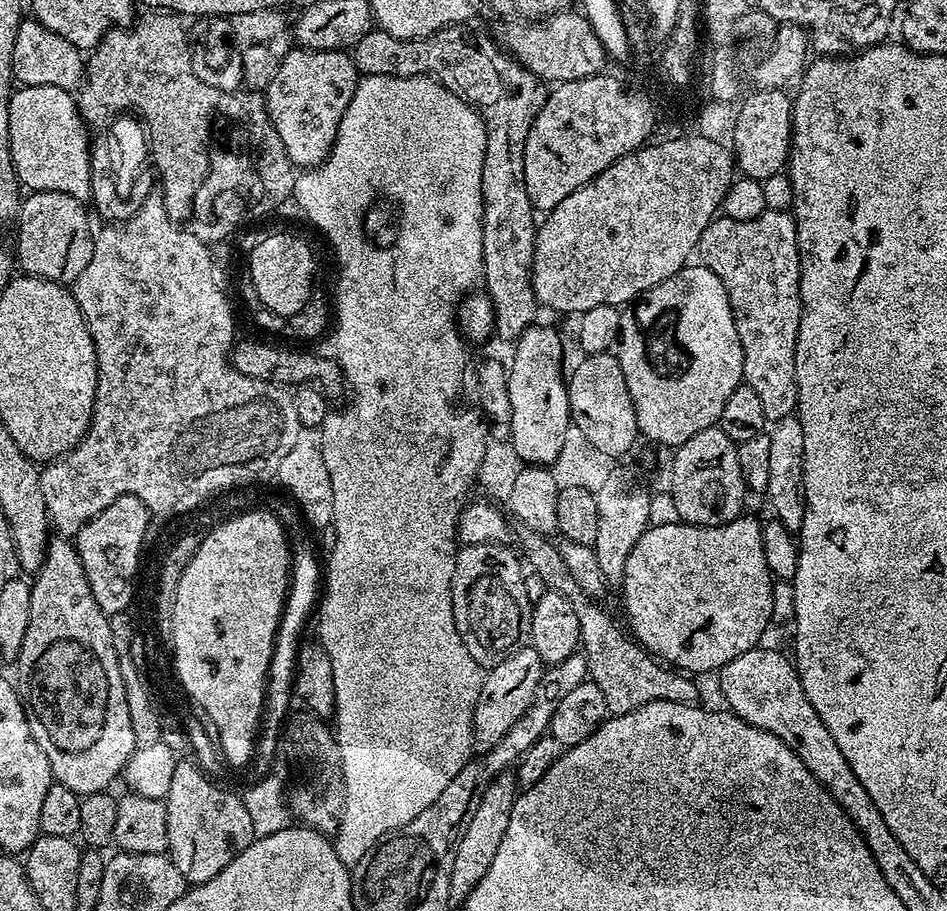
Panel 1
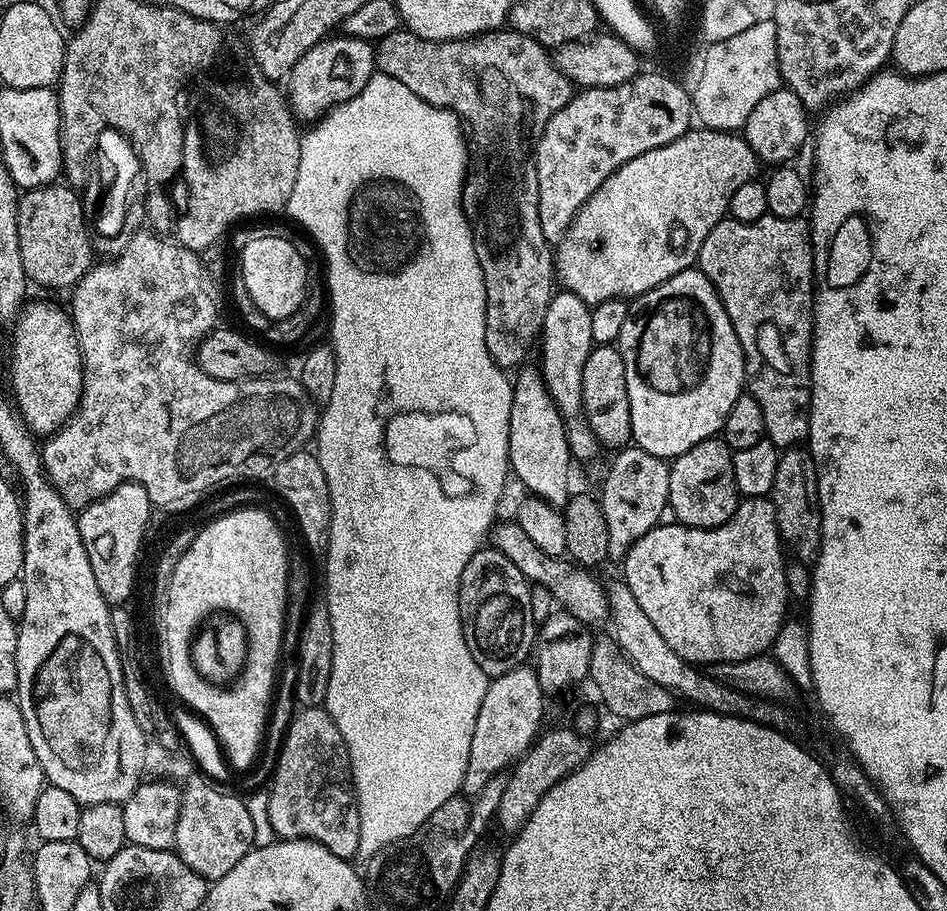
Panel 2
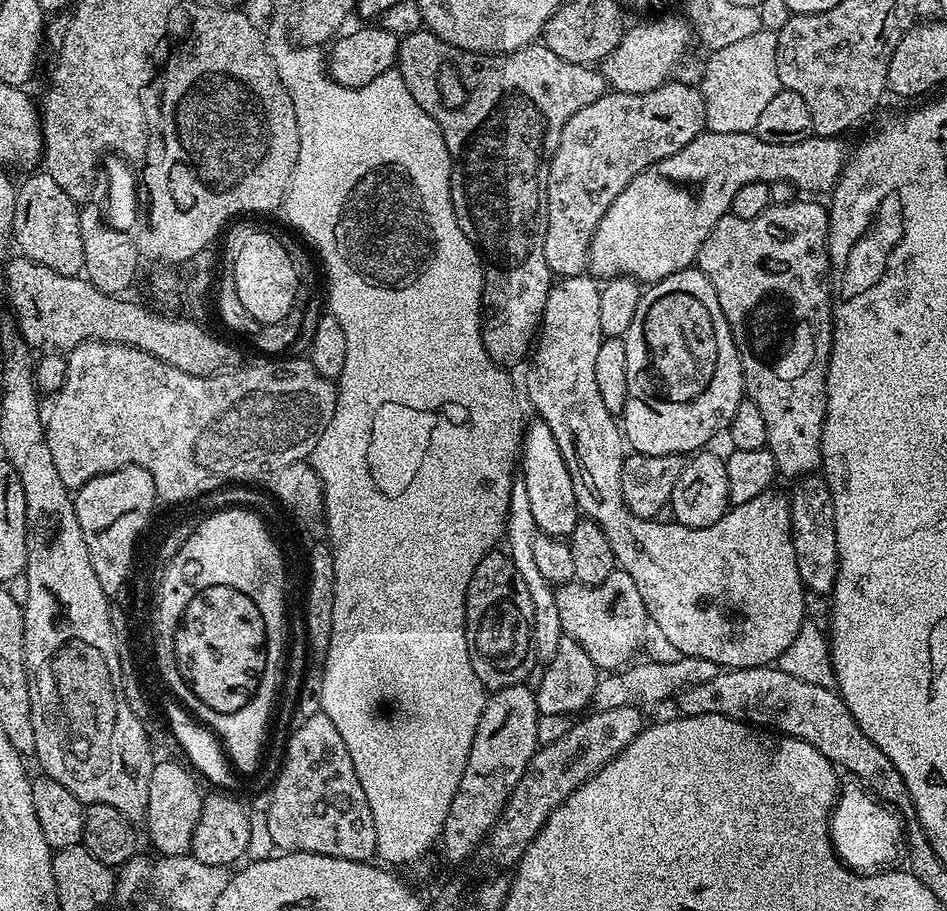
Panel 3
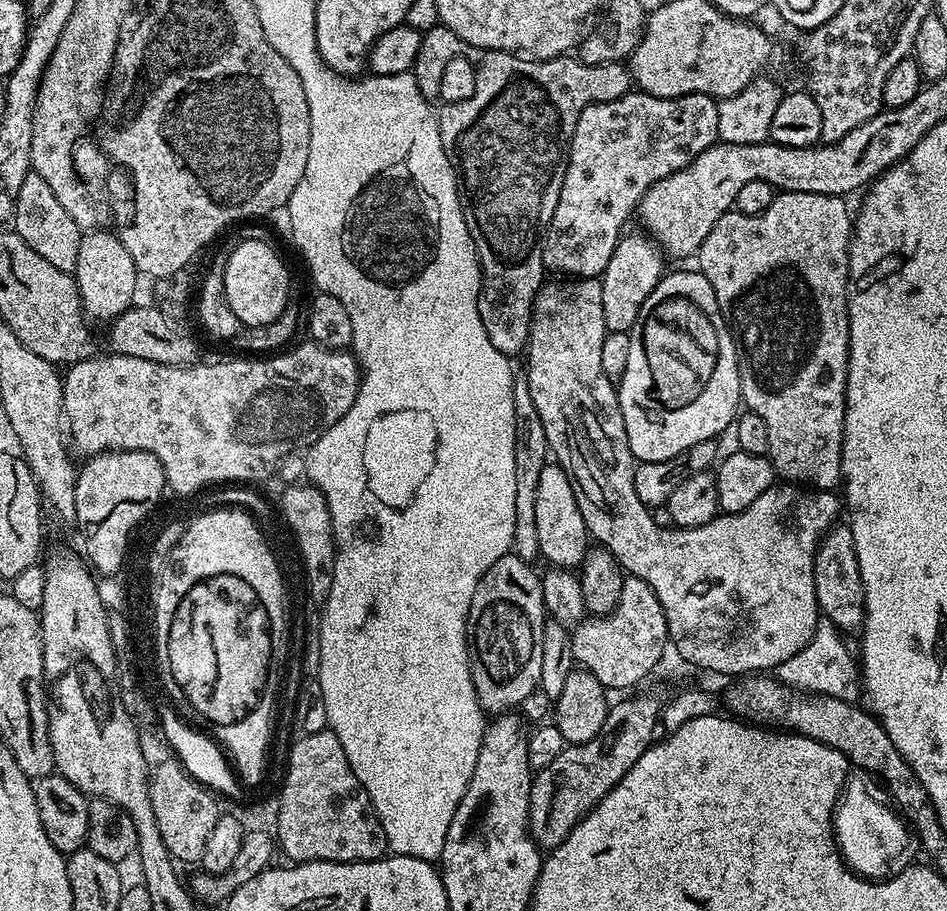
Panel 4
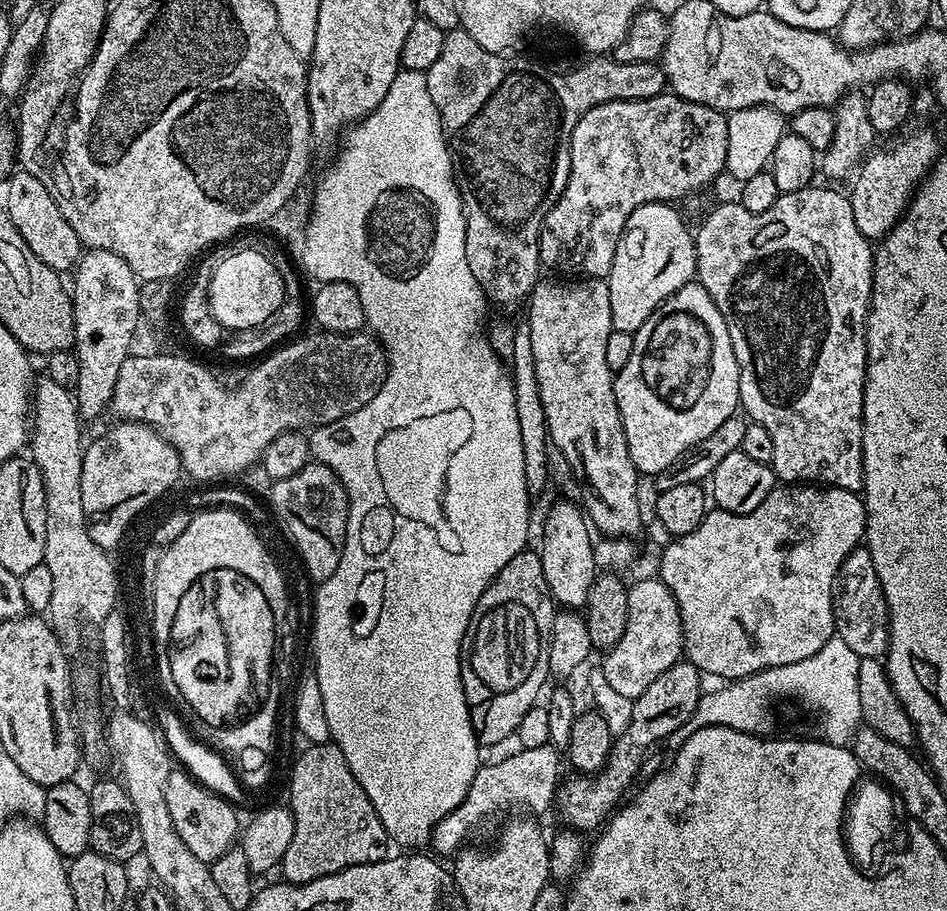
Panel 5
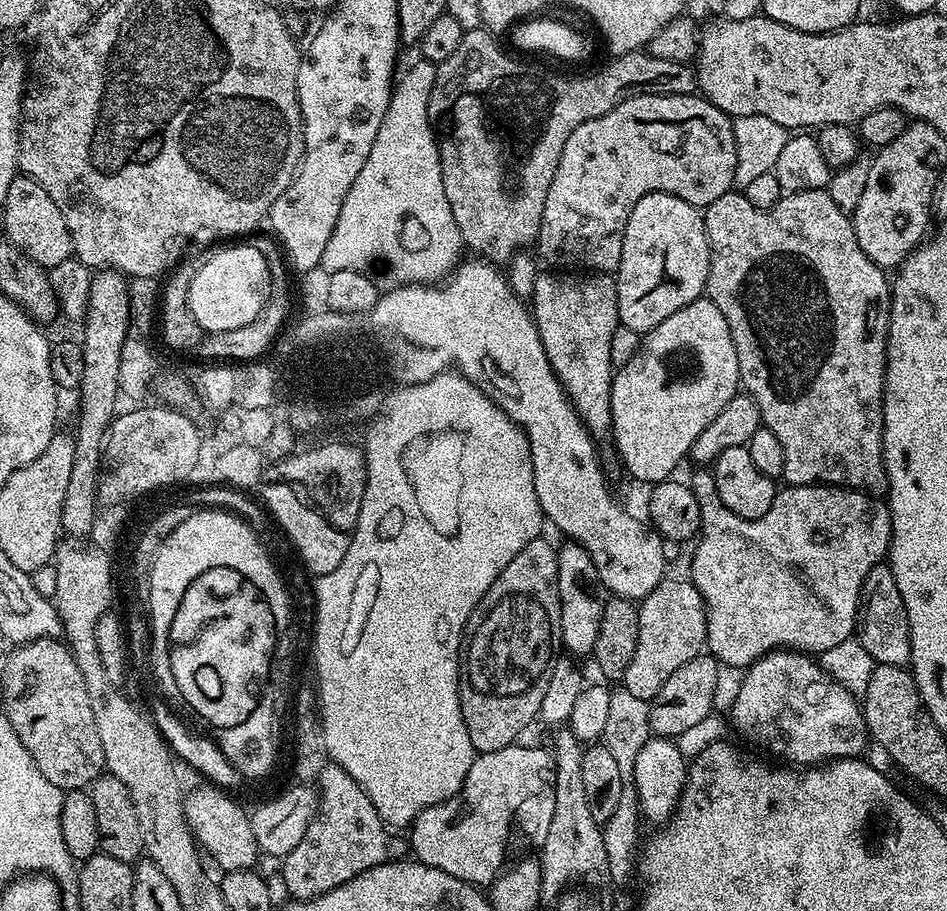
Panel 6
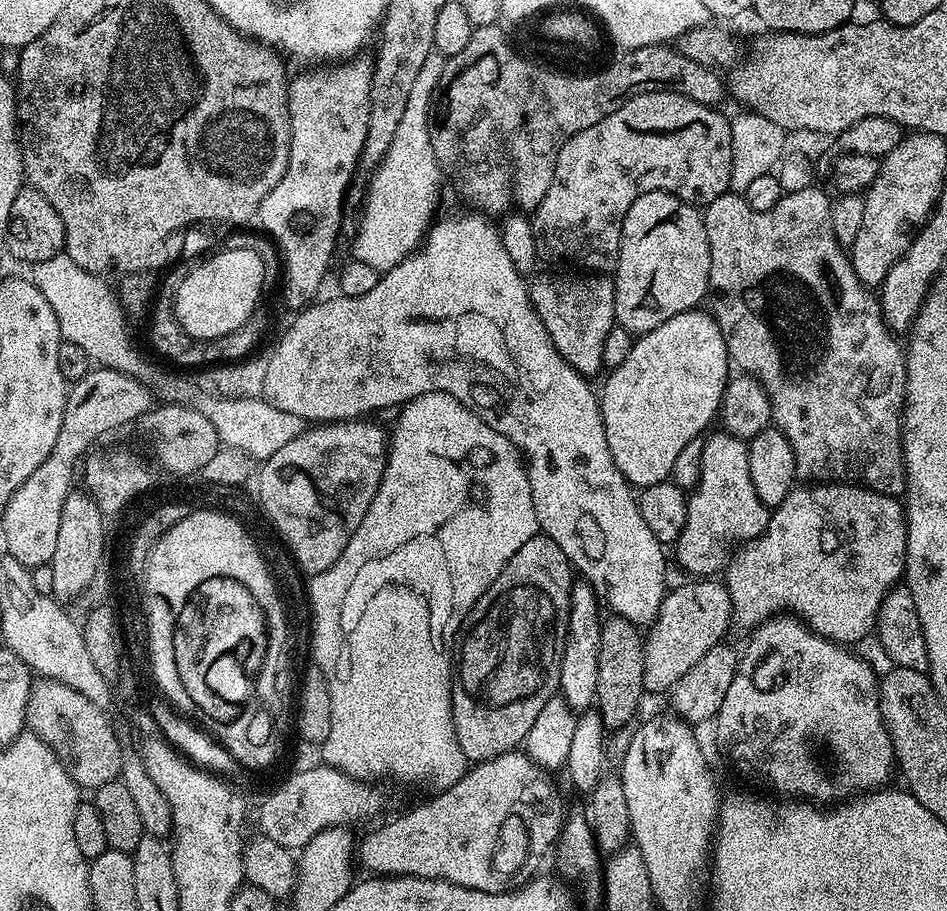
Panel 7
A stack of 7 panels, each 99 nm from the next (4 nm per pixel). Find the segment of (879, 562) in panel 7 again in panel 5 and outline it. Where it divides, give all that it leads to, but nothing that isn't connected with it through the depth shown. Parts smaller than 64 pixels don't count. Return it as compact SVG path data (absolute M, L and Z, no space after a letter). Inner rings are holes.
M808 482L772 488L770 494L766 494L765 500L762 501L762 506L758 506L758 510L750 514L734 514L719 510L705 512L704 520L698 526L698 530L685 536L675 537L668 542L672 544L665 546L664 553L660 556L660 572L658 572L658 579L667 586L670 594L674 594L678 602L684 631L684 656L687 663L693 664L705 677L721 676L721 681L731 682L770 667L799 662L817 653L832 636L836 635L836 623L832 613L836 577L840 575L840 567L846 557L856 548L861 547L865 530L866 510L863 499L857 493L831 486L813 486Z

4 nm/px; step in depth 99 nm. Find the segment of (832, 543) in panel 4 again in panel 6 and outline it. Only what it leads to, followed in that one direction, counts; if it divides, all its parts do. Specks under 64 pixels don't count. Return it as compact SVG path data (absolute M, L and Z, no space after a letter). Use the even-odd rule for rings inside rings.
M877 566L870 570L870 574L866 574L860 591L858 639L876 664L904 666L912 659L906 602L902 602L902 594L898 590L898 582L894 582L891 567Z

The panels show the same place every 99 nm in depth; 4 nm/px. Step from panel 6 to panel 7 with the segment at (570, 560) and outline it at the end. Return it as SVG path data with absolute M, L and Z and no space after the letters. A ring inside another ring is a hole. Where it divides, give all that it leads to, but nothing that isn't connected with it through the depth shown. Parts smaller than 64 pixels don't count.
M583 578L577 579L570 590L568 633L562 650L560 686L558 689L559 695L563 696L569 707L577 714L591 709L596 703L598 650L602 638L600 608L602 609L602 604L596 595L595 588Z

